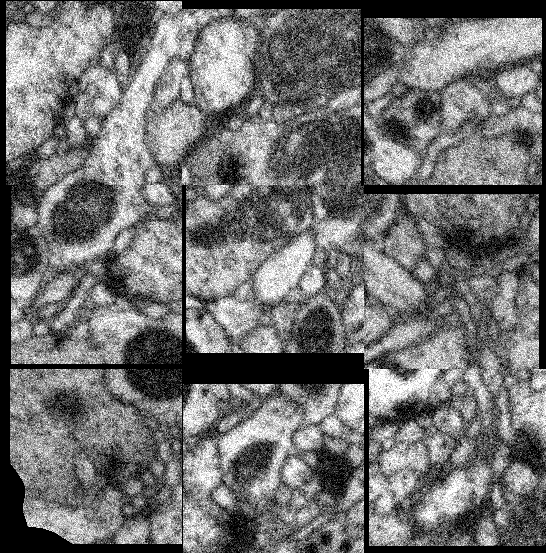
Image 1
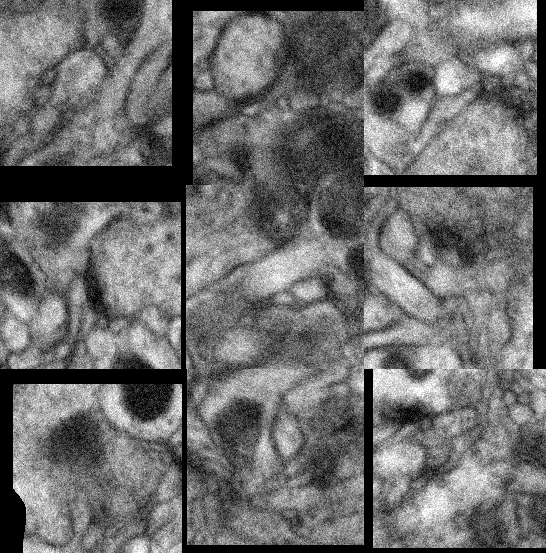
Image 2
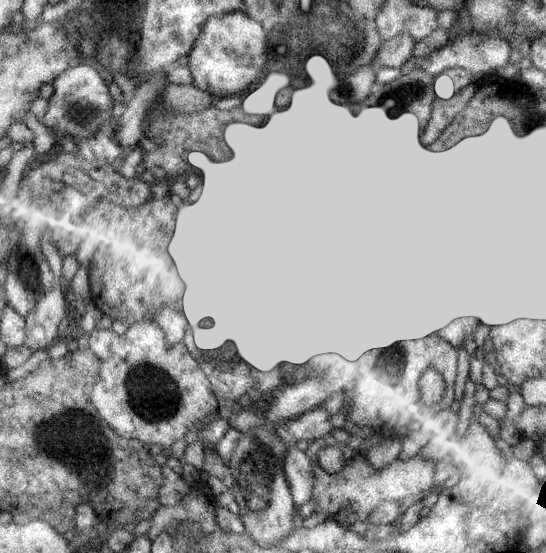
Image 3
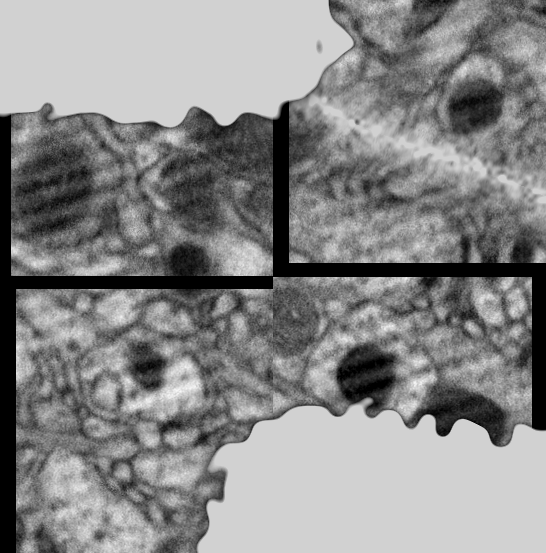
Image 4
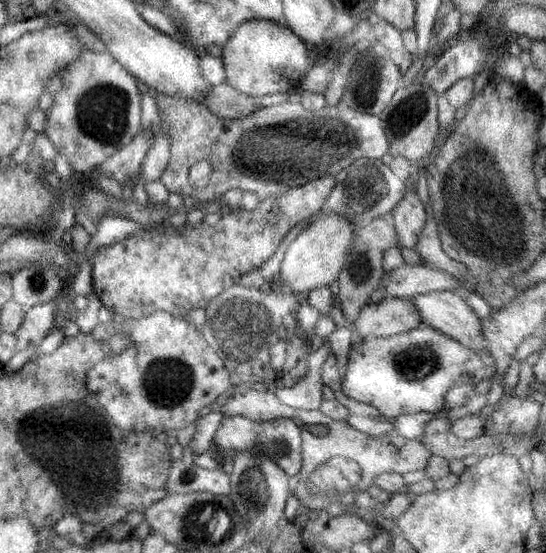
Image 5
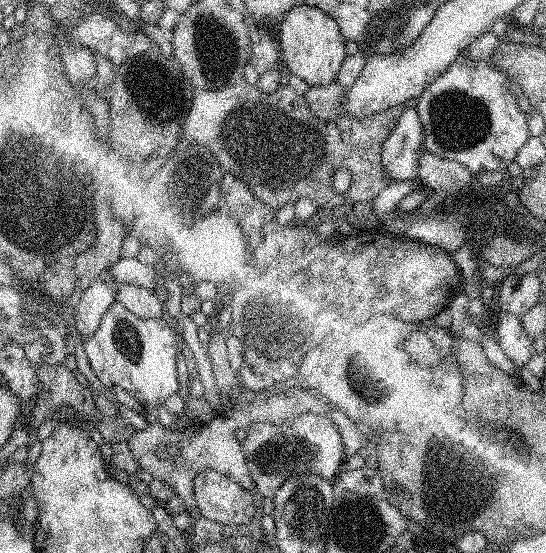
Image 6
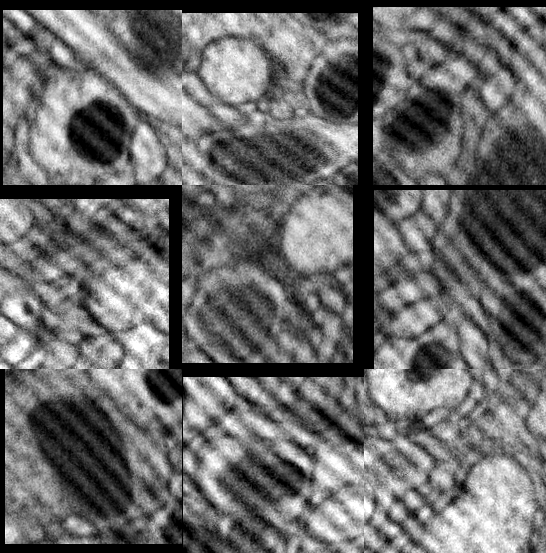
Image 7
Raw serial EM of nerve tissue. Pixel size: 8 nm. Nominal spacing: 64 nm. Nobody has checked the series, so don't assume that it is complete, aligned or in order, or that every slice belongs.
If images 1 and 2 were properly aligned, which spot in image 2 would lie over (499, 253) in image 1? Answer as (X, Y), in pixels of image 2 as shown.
(490, 251)

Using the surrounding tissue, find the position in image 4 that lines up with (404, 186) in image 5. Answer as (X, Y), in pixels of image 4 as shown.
(139, 175)

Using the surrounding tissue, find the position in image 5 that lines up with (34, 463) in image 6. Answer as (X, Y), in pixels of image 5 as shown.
(531, 495)

